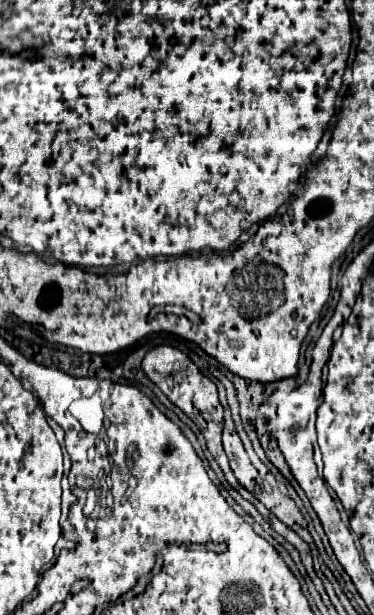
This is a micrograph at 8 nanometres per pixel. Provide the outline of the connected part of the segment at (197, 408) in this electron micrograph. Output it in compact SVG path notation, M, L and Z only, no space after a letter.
M159 345L155 349L151 349L145 359L143 359L143 371L145 375L169 397L171 403L175 403L193 423L197 423L197 427L201 429L201 433L205 435L205 441L207 441L207 449L209 453L217 459L219 467L223 469L225 473L225 479L229 481L229 485L233 485L235 475L233 471L229 469L229 463L227 463L227 455L223 451L223 445L221 445L221 431L223 431L223 407L219 403L219 397L217 397L217 387L211 379L207 379L199 369L197 365L177 347L169 347L169 345Z

